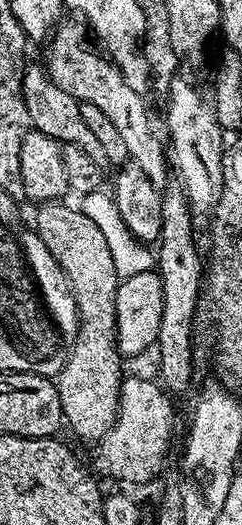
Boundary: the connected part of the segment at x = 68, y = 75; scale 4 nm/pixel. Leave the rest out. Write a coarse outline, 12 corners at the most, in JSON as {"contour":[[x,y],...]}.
{"contour":[[60,22],[47,74],[97,105],[156,190],[169,187],[165,143],[144,96],[82,26]]}

